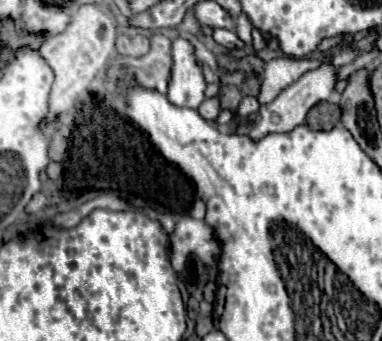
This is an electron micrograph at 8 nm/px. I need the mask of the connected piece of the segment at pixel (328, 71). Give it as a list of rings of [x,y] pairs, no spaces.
[[[324,62],[324,64],[320,64],[318,68],[304,72],[294,84],[290,84],[288,88],[284,88],[274,102],[260,106],[258,118],[256,118],[256,122],[254,122],[252,128],[250,128],[250,138],[260,140],[262,136],[266,136],[266,134],[270,134],[270,132],[290,132],[290,130],[296,128],[298,124],[304,124],[308,110],[310,110],[314,104],[332,98],[336,80],[338,80],[338,68],[334,68],[332,62]]]

